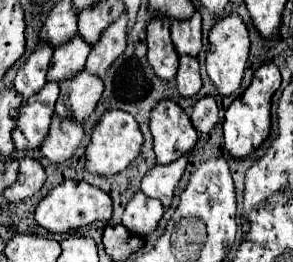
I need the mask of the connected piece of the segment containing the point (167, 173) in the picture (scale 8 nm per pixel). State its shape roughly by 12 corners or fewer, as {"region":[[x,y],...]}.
{"region":[[188,158],[158,164],[140,186],[148,198],[158,198],[164,210],[172,206],[176,184]]}

